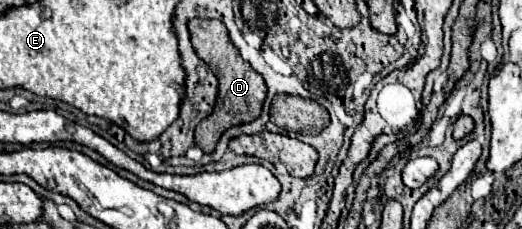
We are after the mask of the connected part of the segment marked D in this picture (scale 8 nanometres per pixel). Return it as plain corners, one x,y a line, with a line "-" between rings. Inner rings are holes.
196,17
196,19
188,21
188,31
190,31
190,41
192,41
196,55
200,59
204,59
206,65
212,69
212,73
218,77
216,105
214,105
212,113
196,125
196,131
194,131
196,133
196,145
202,151
212,153
214,147
216,147
216,141
220,139
220,135
228,127
238,125
238,123
250,123
260,115
262,103
266,99
266,83
248,63
242,61
236,47
232,45
232,41
228,37
228,29
224,27
222,21
218,21
218,19
198,19

